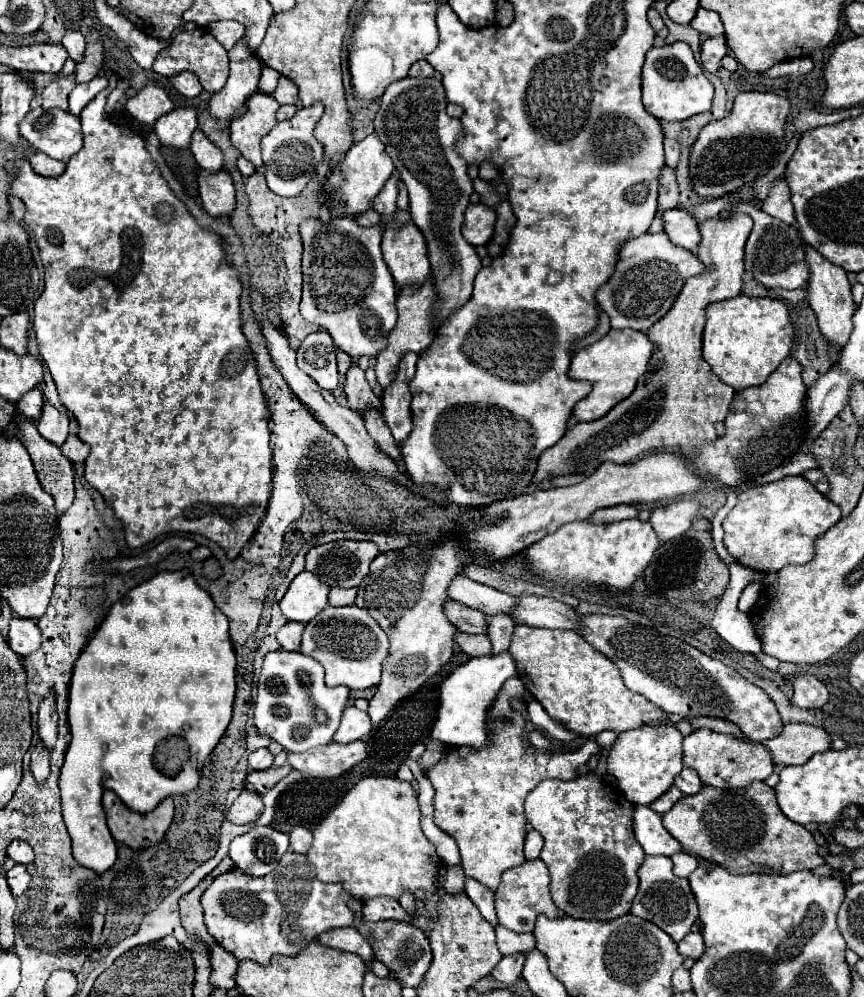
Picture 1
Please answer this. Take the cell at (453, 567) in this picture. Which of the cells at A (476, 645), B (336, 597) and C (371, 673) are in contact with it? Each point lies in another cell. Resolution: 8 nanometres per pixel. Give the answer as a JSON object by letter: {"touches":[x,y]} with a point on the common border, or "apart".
{"A":{"touches":[453,640]},"B":{"touches":[356,595]},"C":{"touches":[382,630]}}

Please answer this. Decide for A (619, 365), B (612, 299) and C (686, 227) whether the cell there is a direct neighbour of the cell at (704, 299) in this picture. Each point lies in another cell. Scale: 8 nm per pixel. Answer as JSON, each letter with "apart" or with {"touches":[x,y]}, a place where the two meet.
{"A":{"touches":[633,390]},"B":{"touches":[680,291]},"C":{"touches":[699,237]}}

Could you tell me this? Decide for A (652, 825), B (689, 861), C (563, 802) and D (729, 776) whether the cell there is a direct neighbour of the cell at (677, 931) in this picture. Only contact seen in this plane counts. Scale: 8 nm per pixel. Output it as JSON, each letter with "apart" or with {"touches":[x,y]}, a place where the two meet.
{"A":{"touches":[658,855]},"B":{"touches":[674,872]},"C":{"touches":[638,883]},"D":"apart"}

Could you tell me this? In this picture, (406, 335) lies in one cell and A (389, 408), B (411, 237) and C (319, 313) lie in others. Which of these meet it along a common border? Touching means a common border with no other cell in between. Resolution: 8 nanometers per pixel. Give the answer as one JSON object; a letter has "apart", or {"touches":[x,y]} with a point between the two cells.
{"A":{"touches":[398,365]},"B":{"touches":[415,287]},"C":{"touches":[391,328]}}

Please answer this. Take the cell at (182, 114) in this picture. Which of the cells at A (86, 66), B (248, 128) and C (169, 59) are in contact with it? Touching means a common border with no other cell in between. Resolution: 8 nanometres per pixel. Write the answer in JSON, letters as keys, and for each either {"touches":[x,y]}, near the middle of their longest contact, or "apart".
{"A":"apart","B":"apart","C":"apart"}

